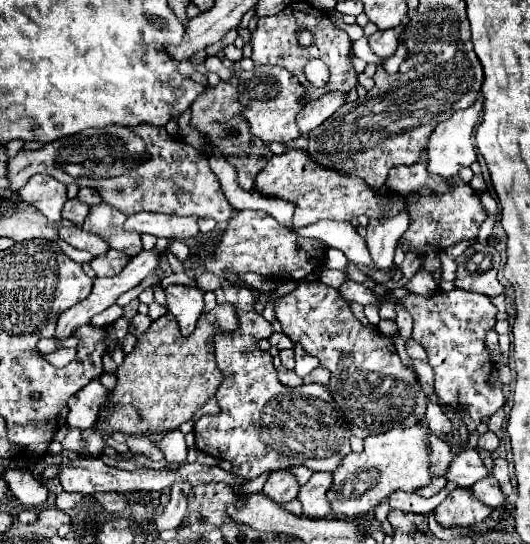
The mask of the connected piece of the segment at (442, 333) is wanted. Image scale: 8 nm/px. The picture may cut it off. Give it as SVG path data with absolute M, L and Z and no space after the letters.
M438 290L432 296L420 296L420 294L408 294L398 300L402 304L412 320L414 320L414 332L412 338L426 350L430 366L434 370L434 388L440 398L440 406L448 414L448 418L454 424L454 434L450 436L450 446L460 446L458 428L464 424L470 432L476 430L476 426L482 422L482 418L488 418L496 414L504 406L504 394L502 388L492 388L488 384L488 376L492 372L490 354L484 344L486 332L495 326L496 306L491 299L484 294L466 292L466 290L450 290L442 292Z

